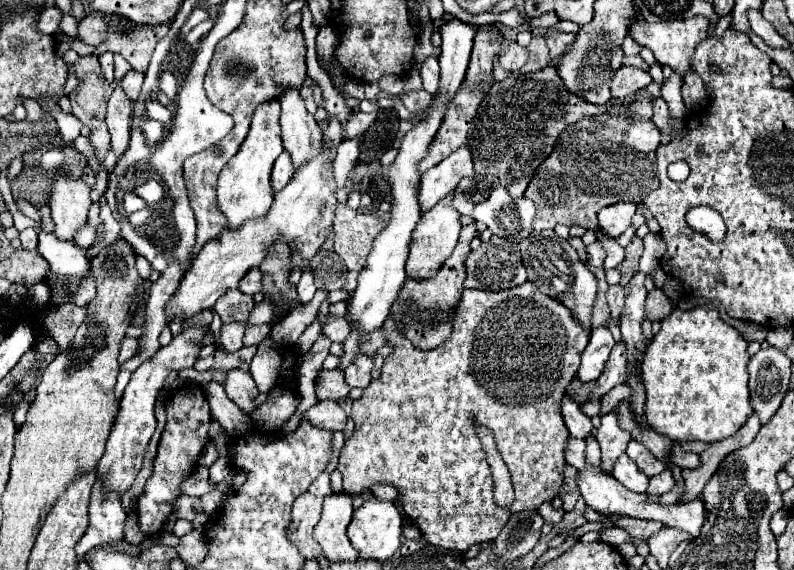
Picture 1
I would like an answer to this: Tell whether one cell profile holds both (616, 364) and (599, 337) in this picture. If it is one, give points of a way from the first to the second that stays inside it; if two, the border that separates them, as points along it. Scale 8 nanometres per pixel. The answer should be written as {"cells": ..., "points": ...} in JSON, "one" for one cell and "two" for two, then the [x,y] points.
{"cells":"two","points":[[596,381],[601,376],[601,373],[604,371],[606,360],[608,359],[609,353],[612,351],[613,345],[615,343]]}

